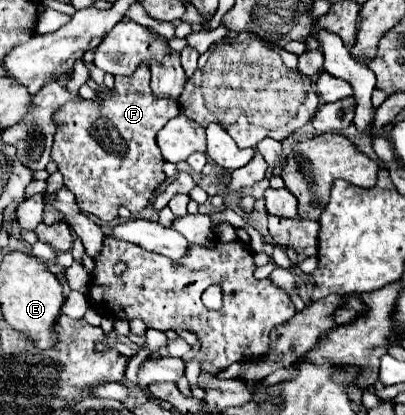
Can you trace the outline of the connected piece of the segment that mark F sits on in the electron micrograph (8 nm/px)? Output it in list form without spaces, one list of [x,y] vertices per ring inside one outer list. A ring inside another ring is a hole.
[[[138,66],[138,70],[126,78],[114,78],[114,88],[110,94],[96,92],[96,98],[102,100],[98,106],[96,100],[78,100],[68,102],[54,114],[58,130],[54,134],[52,160],[56,162],[60,174],[64,176],[64,186],[76,196],[78,208],[86,214],[110,222],[118,218],[118,208],[126,206],[130,212],[140,212],[154,198],[158,186],[166,180],[162,166],[164,158],[156,146],[156,132],[174,116],[180,114],[178,102],[174,98],[158,98],[150,90],[150,68]]]

